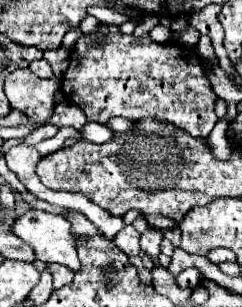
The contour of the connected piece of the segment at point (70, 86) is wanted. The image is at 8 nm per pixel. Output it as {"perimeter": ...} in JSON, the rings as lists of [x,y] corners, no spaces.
{"perimeter":[[[103,25],[99,33],[83,35],[77,41],[71,53],[69,69],[63,75],[61,91],[71,103],[79,105],[85,111],[89,121],[95,123],[107,123],[111,117],[125,117],[129,121],[157,119],[187,131],[195,139],[205,139],[217,123],[217,115],[213,111],[217,95],[213,93],[199,59],[191,51],[185,51],[179,45],[169,43],[159,45],[151,41],[147,35],[141,39],[133,39],[133,35],[121,35],[117,27],[109,25]]]}

